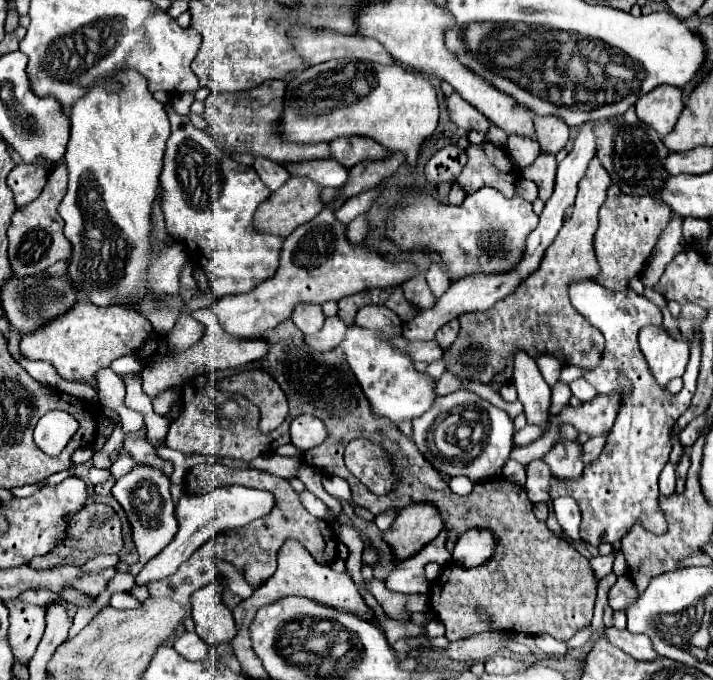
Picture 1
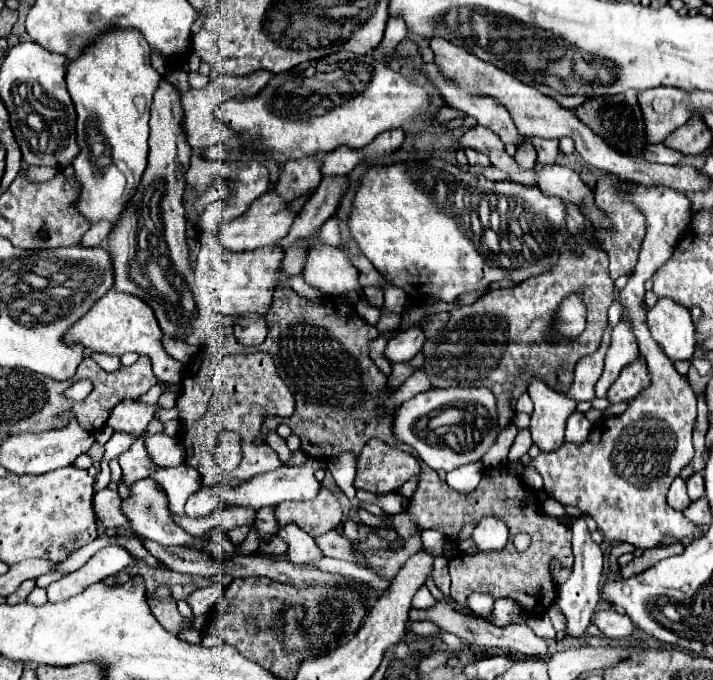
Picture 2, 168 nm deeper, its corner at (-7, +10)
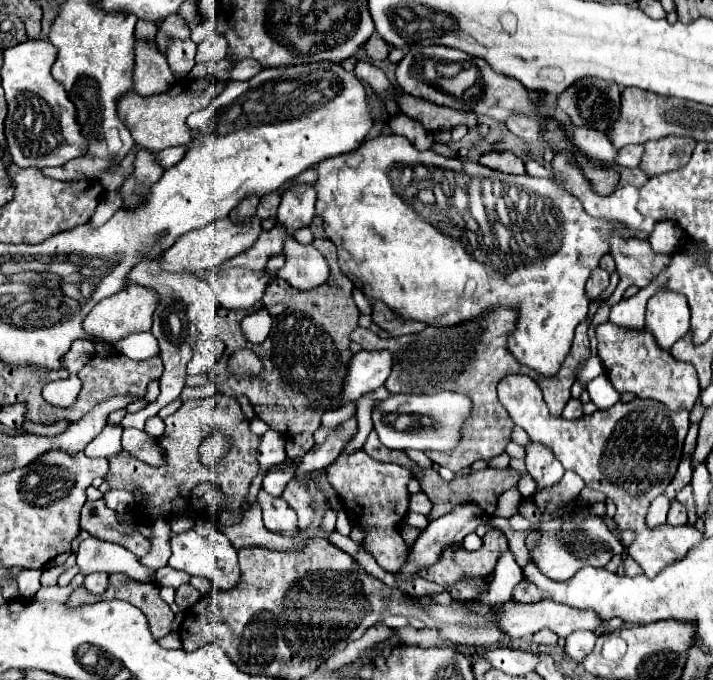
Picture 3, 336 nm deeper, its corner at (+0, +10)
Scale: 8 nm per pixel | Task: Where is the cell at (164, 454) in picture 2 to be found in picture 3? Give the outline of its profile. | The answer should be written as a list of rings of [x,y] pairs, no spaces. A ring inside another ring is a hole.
[[[136,428],[122,430],[122,448],[132,452],[146,464],[162,464],[162,460],[164,460],[164,454],[158,448],[158,444],[154,442],[154,438]]]

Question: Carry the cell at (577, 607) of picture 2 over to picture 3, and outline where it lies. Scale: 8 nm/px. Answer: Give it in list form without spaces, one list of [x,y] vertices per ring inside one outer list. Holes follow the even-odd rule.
[[[578,630],[578,632],[572,632],[568,638],[566,638],[566,654],[576,662],[576,664],[582,664],[584,656],[588,656],[588,652],[592,652],[594,648],[594,642],[596,642],[596,636],[592,632],[586,632],[586,630]]]

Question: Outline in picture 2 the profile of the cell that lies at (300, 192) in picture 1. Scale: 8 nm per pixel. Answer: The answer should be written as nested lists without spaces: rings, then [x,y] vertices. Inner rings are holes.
[[[269,190],[263,196],[259,196],[243,216],[221,226],[221,246],[233,252],[241,252],[241,250],[255,250],[269,244],[277,244],[279,240],[283,240],[283,236],[287,236],[291,222],[295,222],[295,214],[297,212],[289,210],[287,200],[283,200],[275,190]]]

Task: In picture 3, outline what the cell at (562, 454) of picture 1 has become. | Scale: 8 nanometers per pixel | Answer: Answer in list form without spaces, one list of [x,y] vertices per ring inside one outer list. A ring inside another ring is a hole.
[[[570,398],[568,404],[566,404],[566,408],[564,408],[564,412],[562,412],[562,418],[566,418],[566,420],[576,420],[576,418],[580,418],[582,414],[584,414],[584,412],[582,412],[582,402]]]

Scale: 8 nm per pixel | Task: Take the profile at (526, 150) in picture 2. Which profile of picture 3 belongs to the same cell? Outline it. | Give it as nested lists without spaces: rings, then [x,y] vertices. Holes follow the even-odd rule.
[[[488,152],[480,156],[480,164],[506,172],[506,174],[524,174],[524,160],[512,152]]]

